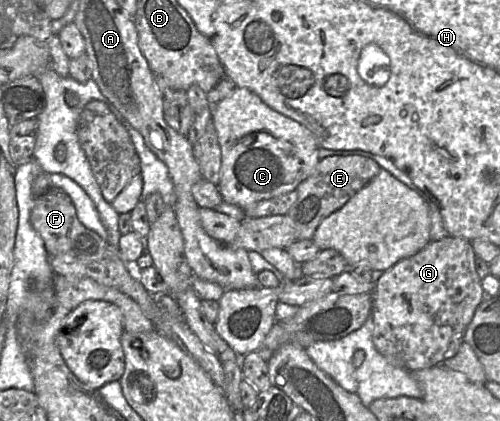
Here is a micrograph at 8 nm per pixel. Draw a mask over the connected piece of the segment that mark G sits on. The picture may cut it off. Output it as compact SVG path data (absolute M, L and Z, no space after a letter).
M452 236L430 241L415 255L384 271L375 283L372 310L374 346L392 365L410 372L441 365L459 350L466 329L484 297L471 241Z

